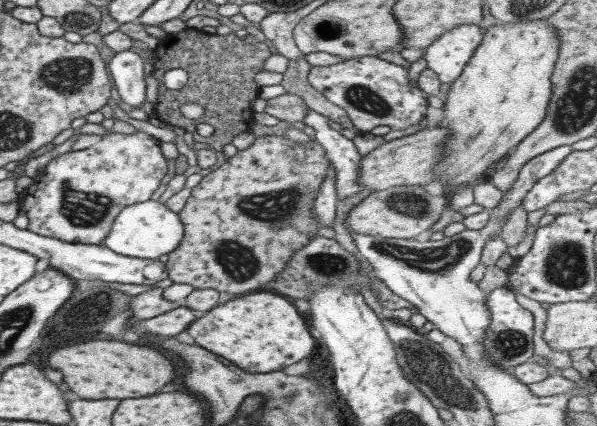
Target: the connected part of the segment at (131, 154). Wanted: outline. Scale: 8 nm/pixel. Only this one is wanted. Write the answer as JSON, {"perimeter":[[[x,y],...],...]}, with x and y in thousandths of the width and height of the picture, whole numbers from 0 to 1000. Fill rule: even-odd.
{"perimeter":[[[229,305],[229,310],[224,310],[224,315],[188,312],[173,319],[166,331],[162,331],[149,347],[127,354],[116,352],[107,362],[90,369],[79,383],[70,404],[55,418],[57,427],[54,427],[47,441],[40,444],[32,455],[32,469],[27,469],[27,474],[32,477],[35,498],[42,500],[47,509],[49,526],[45,538],[50,545],[65,549],[67,554],[87,556],[116,570],[168,575],[181,554],[181,547],[188,535],[188,523],[191,521],[194,507],[201,502],[201,495],[204,495],[208,486],[218,484],[219,479],[231,479],[251,467],[255,455],[258,455],[265,441],[268,441],[268,432],[271,432],[271,418],[278,413],[278,404],[281,404],[280,371],[273,364],[273,357],[270,354],[270,340],[261,326],[256,326],[248,315],[243,315],[235,305]]]}

